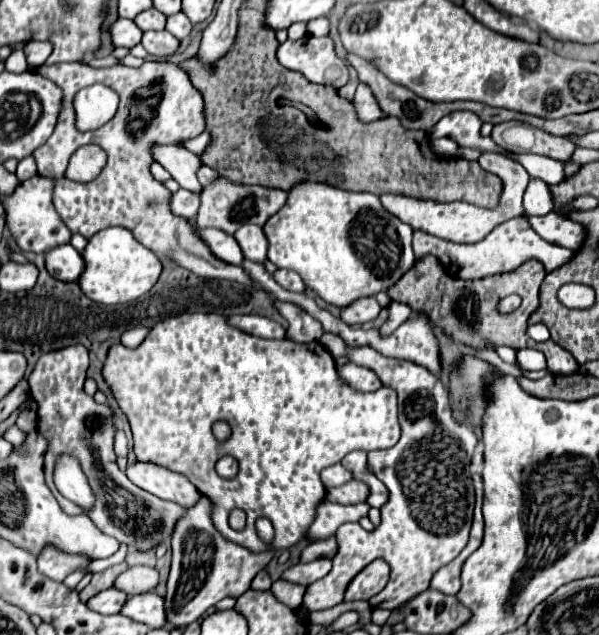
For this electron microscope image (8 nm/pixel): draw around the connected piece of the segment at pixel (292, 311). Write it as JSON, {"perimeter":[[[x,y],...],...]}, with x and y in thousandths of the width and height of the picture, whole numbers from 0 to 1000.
{"perimeter":[[[466,474],[462,487],[482,506],[482,524],[479,524],[479,531],[486,537],[519,540],[519,537],[533,537],[536,534],[539,515],[513,490],[506,490],[503,483],[496,483],[492,477],[476,477],[476,474]]]}

